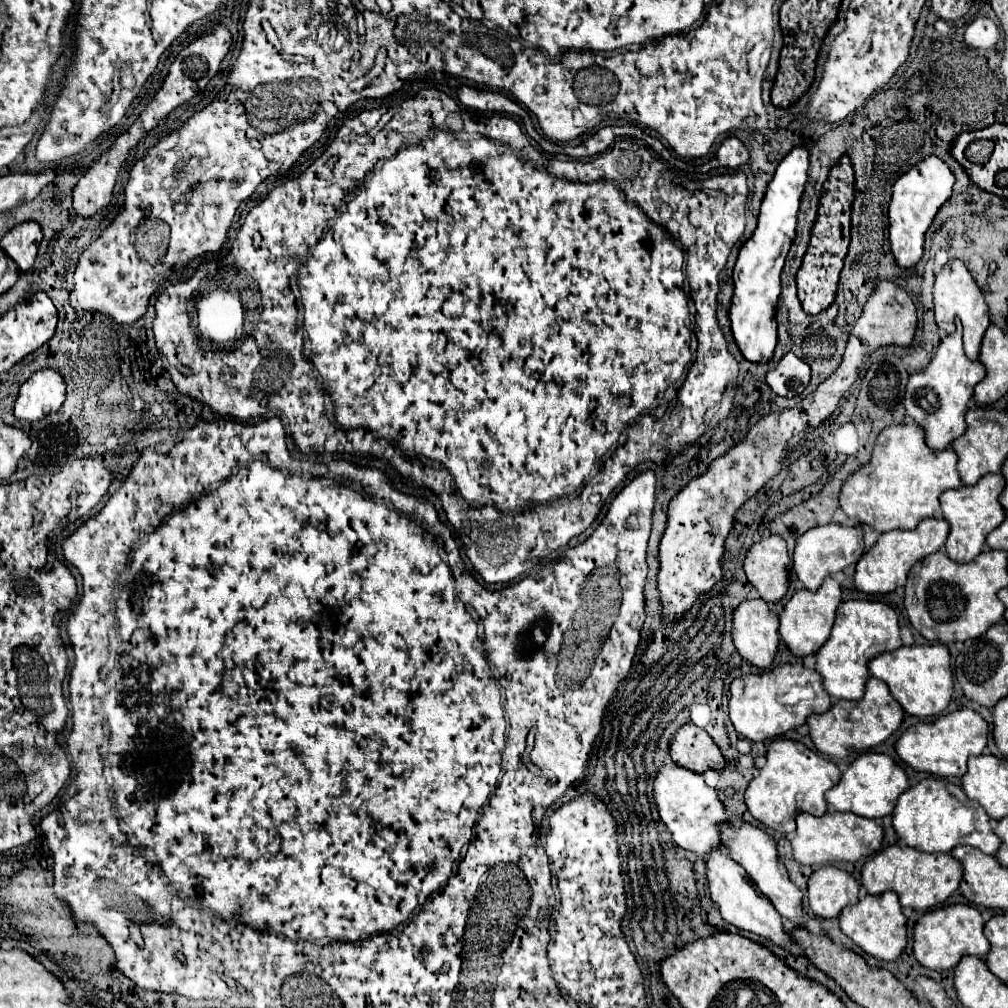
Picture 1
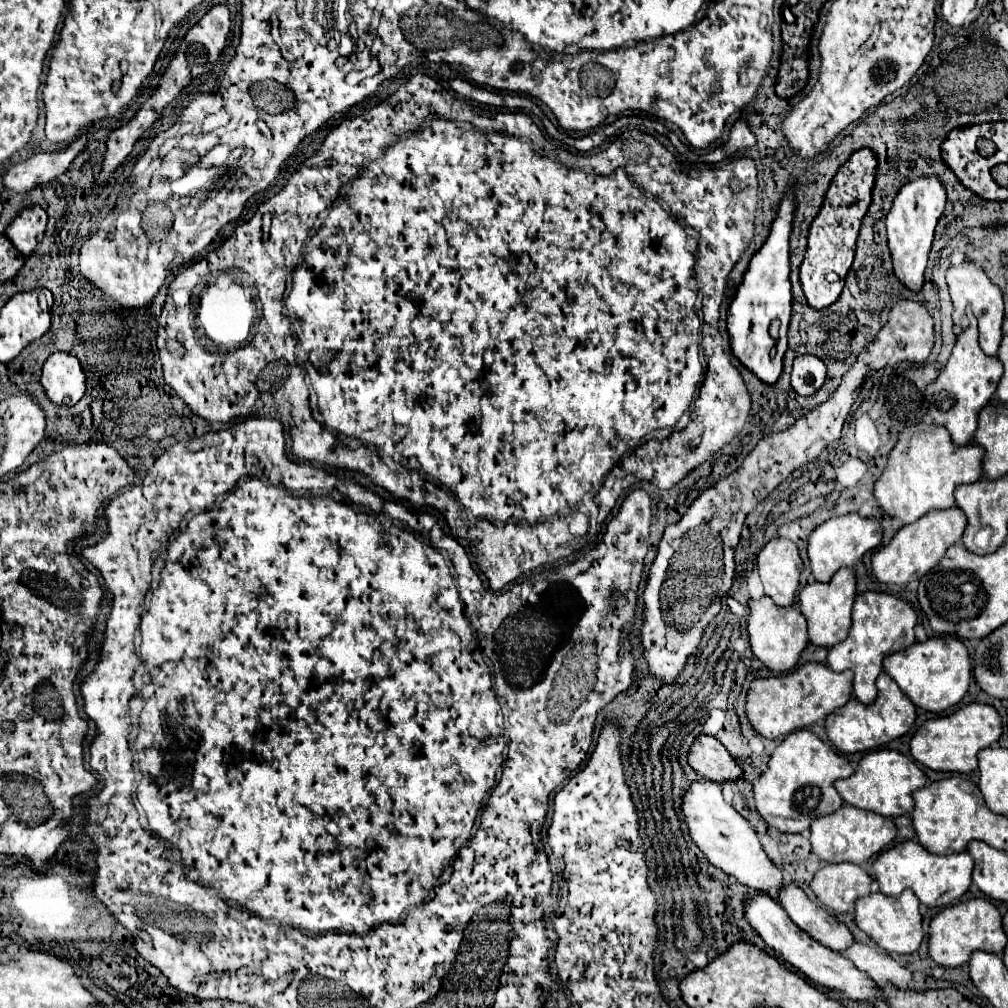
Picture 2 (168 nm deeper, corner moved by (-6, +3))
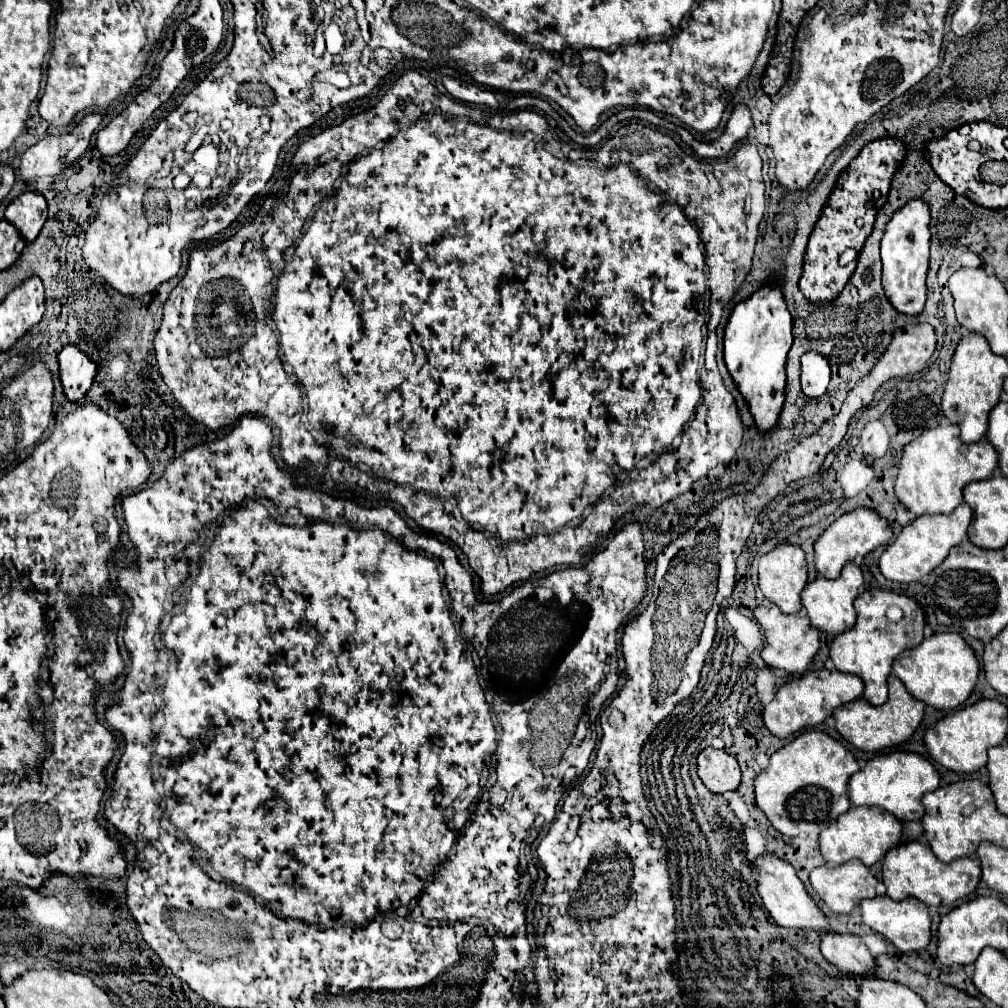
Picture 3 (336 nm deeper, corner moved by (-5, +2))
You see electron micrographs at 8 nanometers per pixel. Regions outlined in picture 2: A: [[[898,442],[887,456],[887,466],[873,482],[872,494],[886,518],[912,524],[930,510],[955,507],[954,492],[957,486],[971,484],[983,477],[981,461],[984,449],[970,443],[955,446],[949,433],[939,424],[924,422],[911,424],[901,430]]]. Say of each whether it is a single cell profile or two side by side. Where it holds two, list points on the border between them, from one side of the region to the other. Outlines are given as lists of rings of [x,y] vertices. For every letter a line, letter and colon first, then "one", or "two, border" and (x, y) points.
A: one

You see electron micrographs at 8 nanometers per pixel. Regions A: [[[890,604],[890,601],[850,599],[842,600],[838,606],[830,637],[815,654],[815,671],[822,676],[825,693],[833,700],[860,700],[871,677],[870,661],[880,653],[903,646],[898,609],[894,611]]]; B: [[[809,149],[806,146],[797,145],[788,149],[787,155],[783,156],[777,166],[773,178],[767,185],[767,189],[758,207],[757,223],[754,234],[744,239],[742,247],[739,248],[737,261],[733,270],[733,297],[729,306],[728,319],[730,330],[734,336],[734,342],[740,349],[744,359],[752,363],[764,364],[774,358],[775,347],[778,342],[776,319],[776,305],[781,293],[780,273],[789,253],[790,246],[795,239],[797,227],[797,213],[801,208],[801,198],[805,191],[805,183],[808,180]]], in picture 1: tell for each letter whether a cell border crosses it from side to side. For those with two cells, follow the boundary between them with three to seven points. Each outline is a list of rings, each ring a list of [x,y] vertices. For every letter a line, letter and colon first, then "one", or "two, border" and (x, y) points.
A: one
B: one

